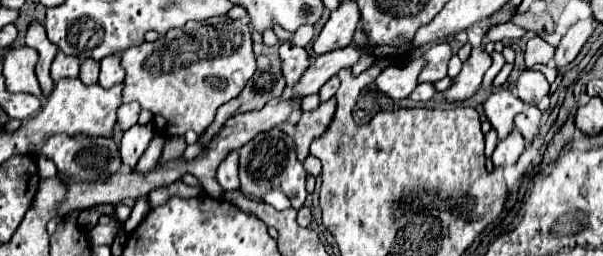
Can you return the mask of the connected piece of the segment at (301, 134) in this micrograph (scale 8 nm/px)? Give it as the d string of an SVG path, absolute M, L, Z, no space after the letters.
M331 97L329 101L321 103L315 111L309 111L309 113L303 113L299 123L295 125L295 151L297 151L297 159L303 163L309 155L309 145L315 137L319 137L321 133L325 133L327 125L331 123L333 119L333 113L335 113L335 97Z

